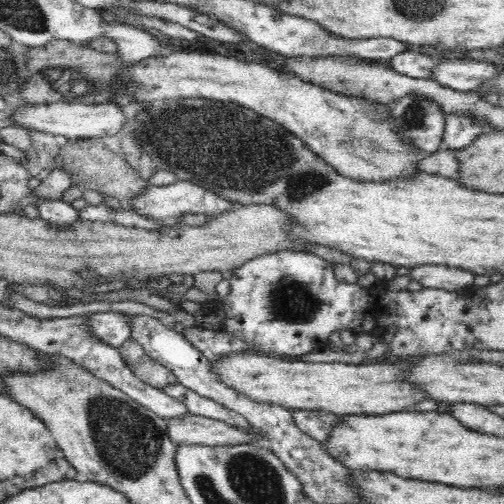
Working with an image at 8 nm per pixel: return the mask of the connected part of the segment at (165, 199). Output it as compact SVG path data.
M177 180L166 186L149 185L144 194L132 200L134 212L152 220L164 220L170 217L180 218L184 215L220 215L235 207L234 203L226 198L221 198L218 193L206 189L190 181Z

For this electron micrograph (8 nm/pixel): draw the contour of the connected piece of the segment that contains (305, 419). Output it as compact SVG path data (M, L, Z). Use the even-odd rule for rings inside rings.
M291 410L296 426L308 436L322 442L329 437L334 423L341 421L343 416L316 410Z

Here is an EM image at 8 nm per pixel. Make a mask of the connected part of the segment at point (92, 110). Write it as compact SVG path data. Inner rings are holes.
M108 101L102 104L70 103L70 102L48 102L38 106L25 105L16 108L17 113L11 117L10 123L14 126L26 129L39 130L68 139L100 138L104 135L114 135L120 130L125 130L129 125L126 116L122 113L120 105Z

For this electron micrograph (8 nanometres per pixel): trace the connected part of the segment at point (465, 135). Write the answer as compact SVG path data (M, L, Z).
M462 113L447 114L442 147L455 151L462 150L470 146L484 132L484 123L476 117Z

